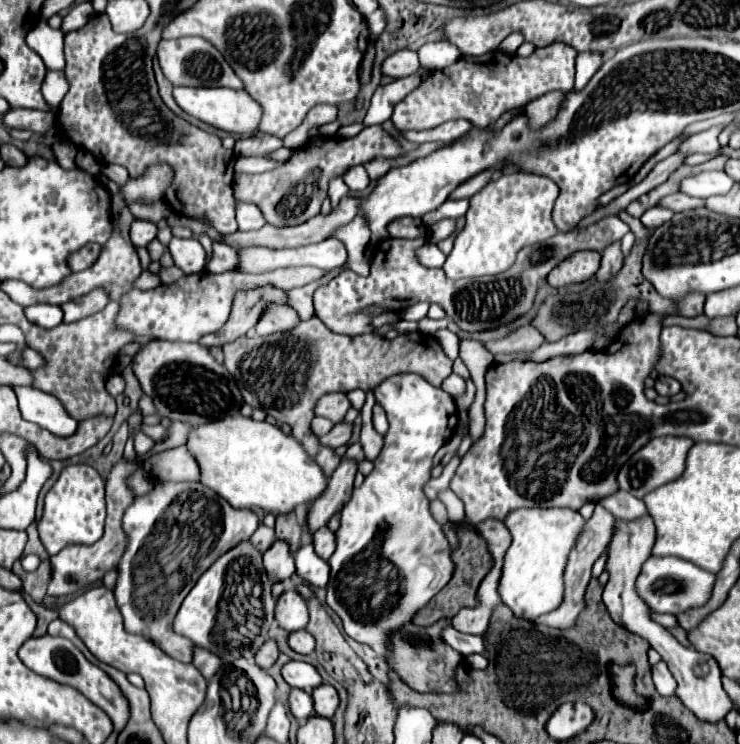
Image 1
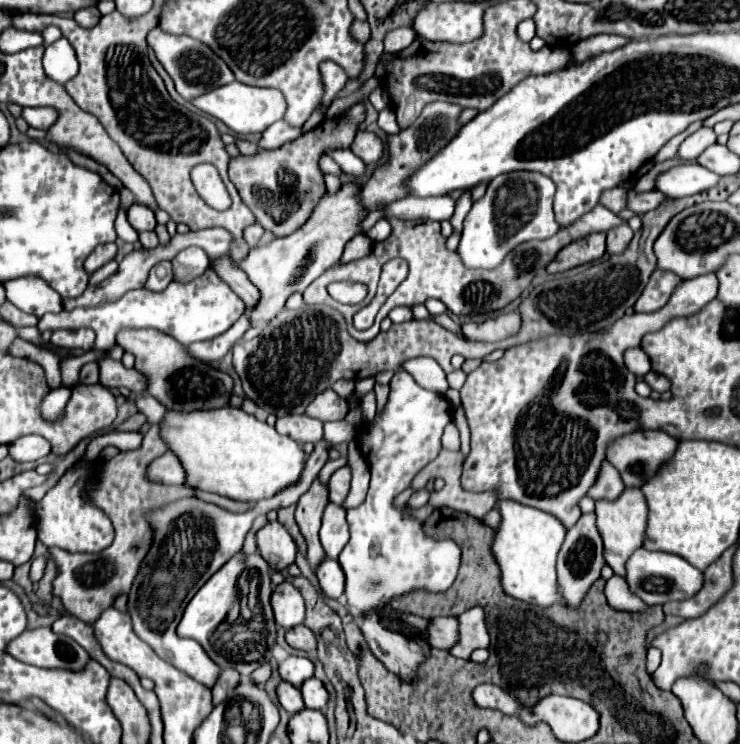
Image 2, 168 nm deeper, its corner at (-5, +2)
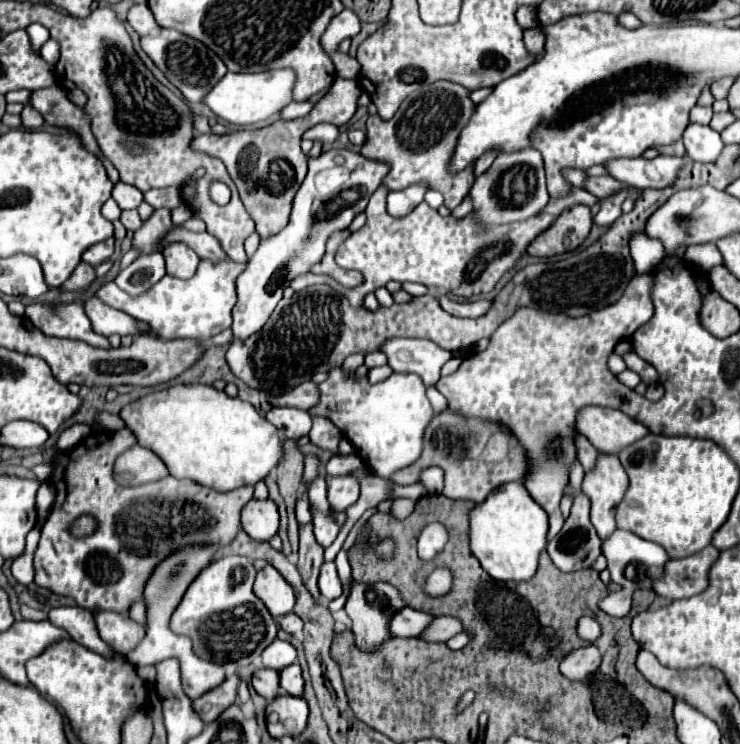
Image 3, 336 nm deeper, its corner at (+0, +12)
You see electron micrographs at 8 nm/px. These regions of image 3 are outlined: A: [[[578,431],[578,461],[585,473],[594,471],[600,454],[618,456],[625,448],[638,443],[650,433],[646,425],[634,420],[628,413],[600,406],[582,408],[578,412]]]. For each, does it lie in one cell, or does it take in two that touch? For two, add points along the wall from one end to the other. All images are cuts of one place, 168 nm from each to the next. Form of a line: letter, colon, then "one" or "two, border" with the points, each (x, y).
A: two, border (580, 435), (584, 435), (601, 453)

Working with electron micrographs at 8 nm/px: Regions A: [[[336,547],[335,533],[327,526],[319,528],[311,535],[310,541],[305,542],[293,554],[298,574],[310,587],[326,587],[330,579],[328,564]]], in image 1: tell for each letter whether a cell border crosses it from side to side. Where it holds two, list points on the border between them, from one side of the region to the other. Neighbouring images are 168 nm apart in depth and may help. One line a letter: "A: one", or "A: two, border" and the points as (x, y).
A: two, border (310, 540), (314, 551), (327, 561)

